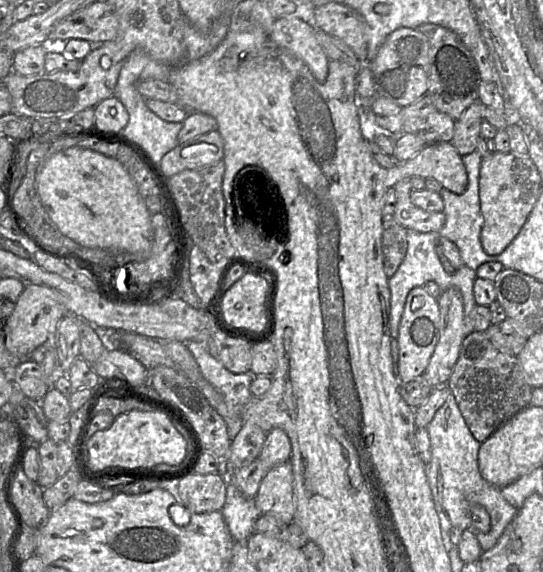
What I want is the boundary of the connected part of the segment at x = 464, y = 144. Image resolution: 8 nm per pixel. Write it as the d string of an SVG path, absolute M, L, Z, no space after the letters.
M472 103L455 121L454 134L450 141L457 153L462 157L476 150L478 138L480 136L480 124L482 104Z

